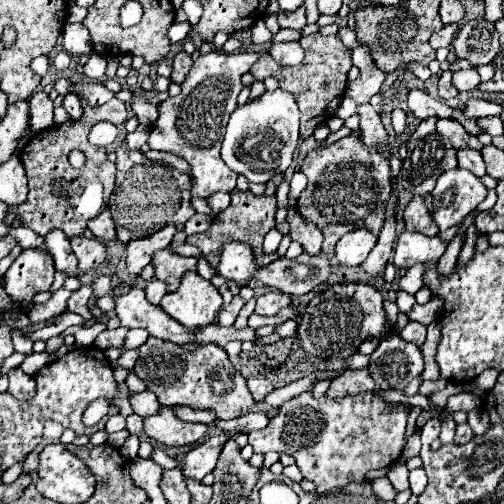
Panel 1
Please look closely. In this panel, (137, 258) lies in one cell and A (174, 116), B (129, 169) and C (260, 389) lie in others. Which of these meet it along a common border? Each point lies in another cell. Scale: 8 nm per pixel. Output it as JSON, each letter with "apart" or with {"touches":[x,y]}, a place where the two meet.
{"A":"apart","B":{"touches":[154,233]},"C":"apart"}

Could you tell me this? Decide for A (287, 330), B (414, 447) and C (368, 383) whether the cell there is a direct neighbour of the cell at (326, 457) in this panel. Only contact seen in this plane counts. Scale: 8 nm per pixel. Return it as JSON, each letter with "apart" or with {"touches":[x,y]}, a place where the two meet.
{"A":"apart","B":{"touches":[403,448]},"C":{"touches":[350,394]}}

